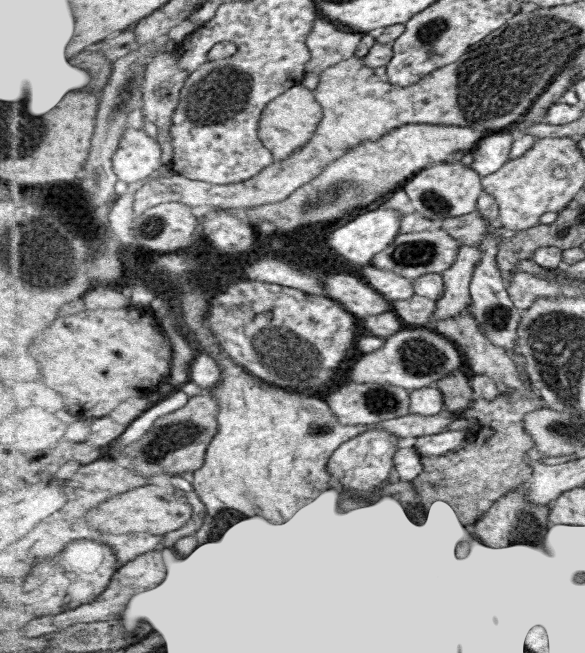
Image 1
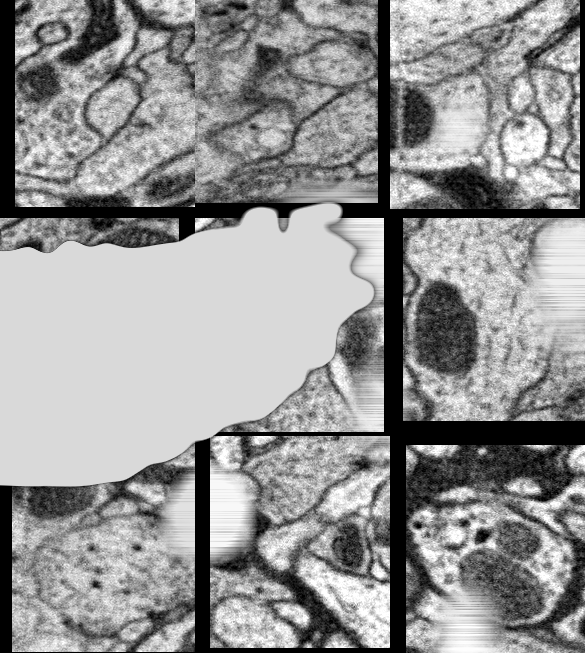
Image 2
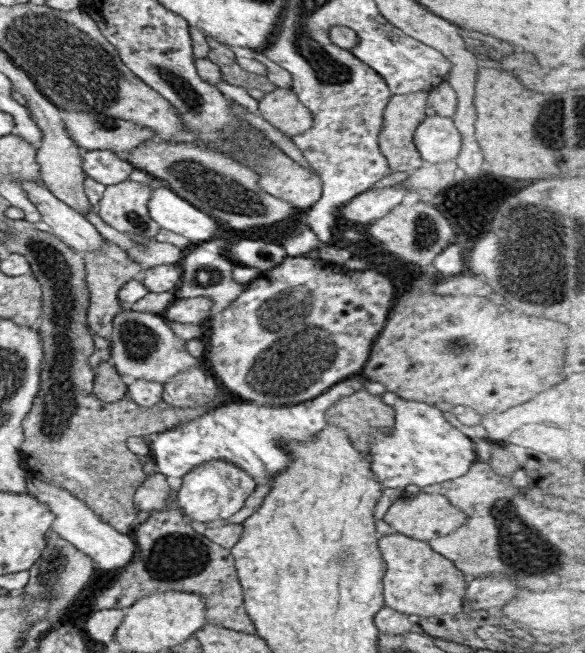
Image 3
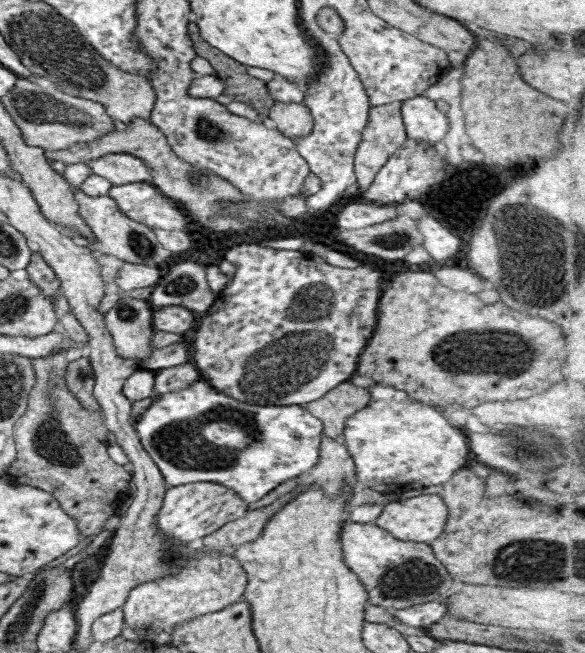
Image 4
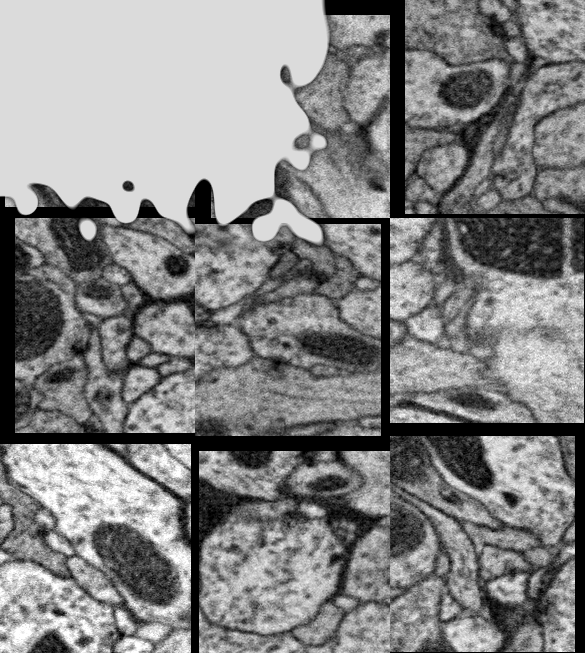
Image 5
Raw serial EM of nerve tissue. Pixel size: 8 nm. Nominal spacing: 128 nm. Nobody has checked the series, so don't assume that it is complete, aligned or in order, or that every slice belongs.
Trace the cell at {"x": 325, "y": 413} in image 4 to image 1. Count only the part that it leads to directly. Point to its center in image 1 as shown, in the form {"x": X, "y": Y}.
{"x": 175, "y": 445}

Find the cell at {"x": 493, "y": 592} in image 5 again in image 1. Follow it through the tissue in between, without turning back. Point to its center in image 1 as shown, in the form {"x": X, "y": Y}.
{"x": 490, "y": 152}

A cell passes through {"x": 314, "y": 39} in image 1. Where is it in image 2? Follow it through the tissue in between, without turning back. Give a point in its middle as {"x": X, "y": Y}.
{"x": 149, "y": 39}

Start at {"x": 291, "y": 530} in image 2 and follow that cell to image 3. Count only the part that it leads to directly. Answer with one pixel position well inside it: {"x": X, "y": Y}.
{"x": 79, "y": 525}

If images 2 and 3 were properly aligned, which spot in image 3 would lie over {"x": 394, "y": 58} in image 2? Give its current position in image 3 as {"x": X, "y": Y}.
{"x": 575, "y": 68}

